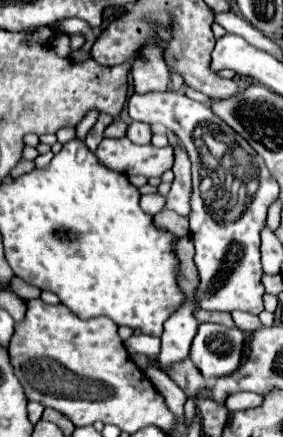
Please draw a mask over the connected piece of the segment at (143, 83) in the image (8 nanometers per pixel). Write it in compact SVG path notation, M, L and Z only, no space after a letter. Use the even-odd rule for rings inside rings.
M146 47L144 51L146 61L136 61L132 65L134 89L136 93L150 93L150 91L166 91L170 81L170 71L164 65L160 47Z

